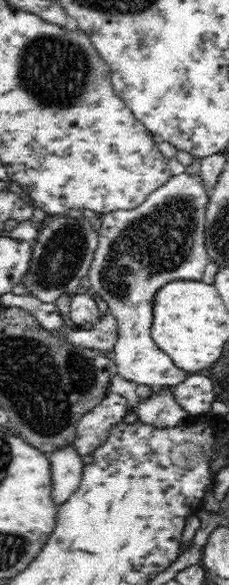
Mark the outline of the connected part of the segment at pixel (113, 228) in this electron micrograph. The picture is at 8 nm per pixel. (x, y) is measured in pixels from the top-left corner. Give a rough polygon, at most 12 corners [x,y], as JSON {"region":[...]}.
{"region":[[171,176],[103,214],[88,281],[118,322],[112,358],[174,386],[154,295],[209,264],[202,178]]}

